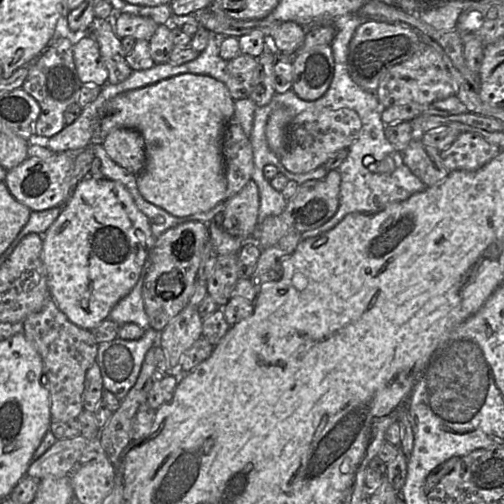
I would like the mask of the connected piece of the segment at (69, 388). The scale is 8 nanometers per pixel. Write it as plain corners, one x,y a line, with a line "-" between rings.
50,297
41,311
29,315
23,322
23,333
42,358
50,392
51,421
66,422
77,419
83,408
83,392
86,372
96,362
98,343
91,330
72,322

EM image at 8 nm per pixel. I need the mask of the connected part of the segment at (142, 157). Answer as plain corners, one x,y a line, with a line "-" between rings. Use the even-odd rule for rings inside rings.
116,128
103,139
108,156
130,173
138,175
146,164
146,145
142,134
134,129

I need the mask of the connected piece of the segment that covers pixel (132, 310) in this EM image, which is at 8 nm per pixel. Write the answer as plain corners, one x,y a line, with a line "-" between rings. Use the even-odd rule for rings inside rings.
148,257
142,267
138,282
135,284
130,293
114,306
108,319
111,319
118,325
134,323
139,325
143,330
150,328
150,322
144,309
142,296
143,282
149,266
150,259

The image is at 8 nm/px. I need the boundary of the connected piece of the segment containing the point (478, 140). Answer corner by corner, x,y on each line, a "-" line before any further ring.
461,132
458,138
440,152
448,171
476,171
495,158
502,150
479,134

